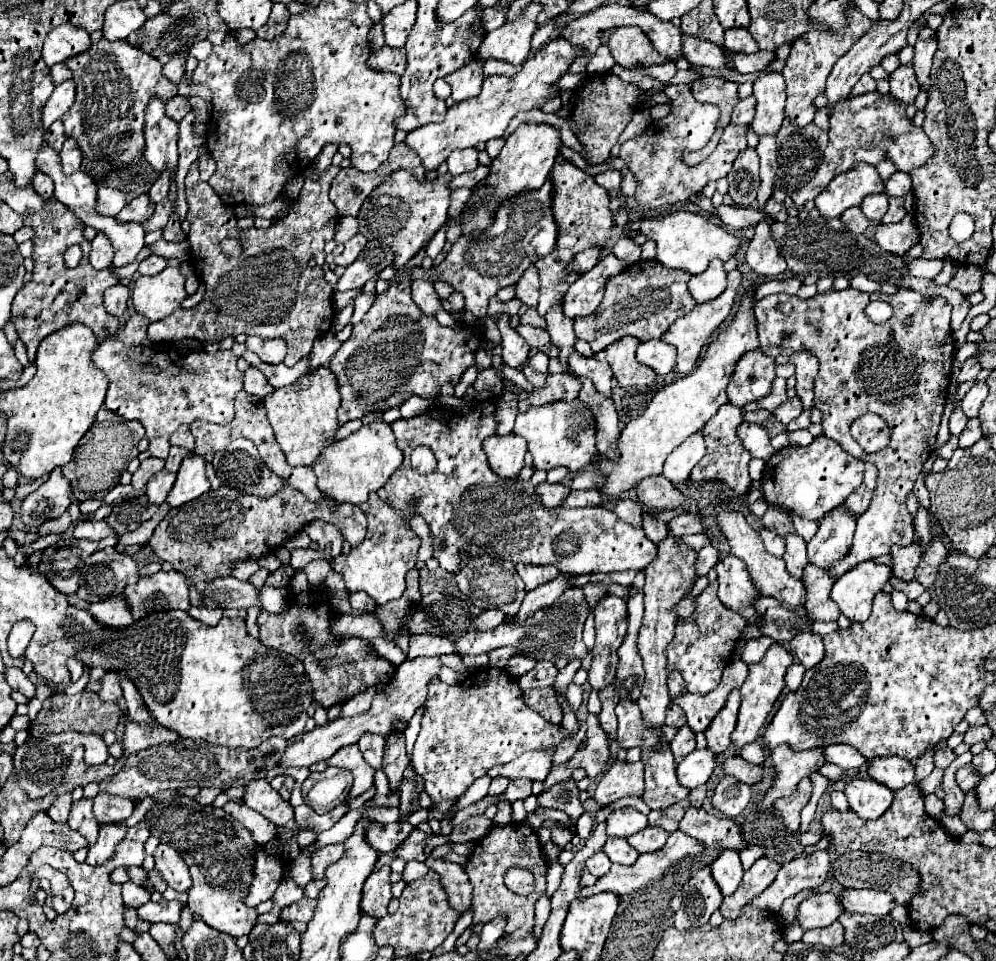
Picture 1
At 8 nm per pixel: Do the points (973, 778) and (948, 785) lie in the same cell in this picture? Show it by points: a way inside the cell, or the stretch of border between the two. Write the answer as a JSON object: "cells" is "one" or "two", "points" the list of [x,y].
{"cells":"two","points":[[964,794],[964,791],[956,782],[956,774],[963,765],[971,763]]}

